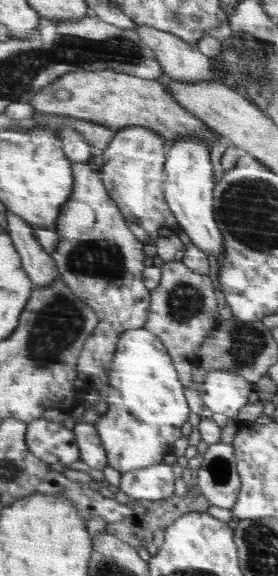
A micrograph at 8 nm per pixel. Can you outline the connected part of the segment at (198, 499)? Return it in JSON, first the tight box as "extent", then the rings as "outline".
{"extent":[106,483,212,548],"outline":[[[194,483],[187,489],[185,496],[171,495],[168,499],[163,500],[145,500],[140,499],[136,501],[138,504],[143,506],[147,512],[145,514],[135,514],[135,516],[127,517],[122,521],[116,523],[109,523],[106,526],[106,532],[119,537],[122,541],[126,541],[133,548],[147,548],[147,544],[153,540],[153,534],[157,530],[164,530],[169,525],[172,525],[175,520],[179,519],[180,516],[192,513],[192,512],[207,512],[208,508],[212,505],[208,501],[198,484]]]}

